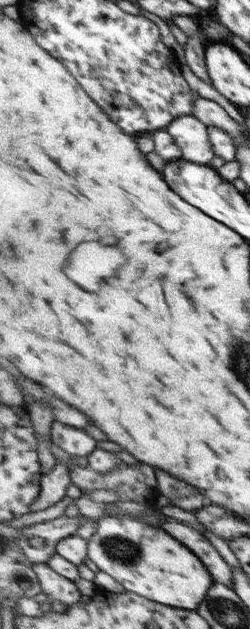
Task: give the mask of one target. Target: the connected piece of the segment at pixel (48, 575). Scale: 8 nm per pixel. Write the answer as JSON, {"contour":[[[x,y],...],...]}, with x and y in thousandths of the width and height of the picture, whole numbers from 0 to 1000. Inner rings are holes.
{"contour":[[[192,895],[132,898],[156,914],[176,943],[196,948],[200,955],[236,954],[236,957],[296,962],[336,954],[328,936],[296,922],[236,913]]]}

